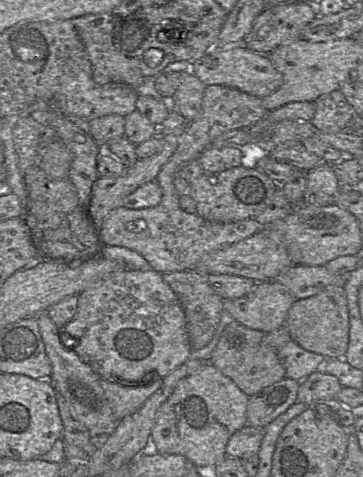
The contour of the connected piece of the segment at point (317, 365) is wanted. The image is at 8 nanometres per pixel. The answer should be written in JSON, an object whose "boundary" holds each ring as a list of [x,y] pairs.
{"boundary":[[[294,340],[278,351],[278,357],[286,370],[286,377],[301,382],[310,374],[322,368],[327,357],[308,351]]]}

